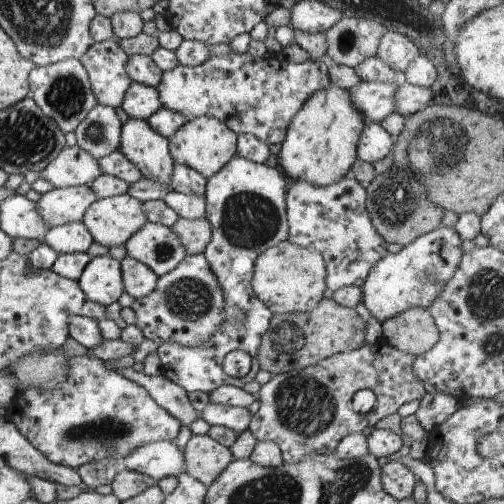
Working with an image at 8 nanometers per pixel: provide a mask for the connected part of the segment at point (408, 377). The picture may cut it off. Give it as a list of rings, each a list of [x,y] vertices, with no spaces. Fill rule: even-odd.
[[[376,343],[373,346],[361,345],[357,349],[352,349],[350,352],[336,353],[324,360],[318,362],[314,366],[309,366],[303,369],[291,370],[290,372],[280,373],[274,375],[266,384],[261,386],[260,389],[260,405],[258,411],[253,414],[251,418],[251,423],[249,424],[249,431],[256,437],[257,441],[272,441],[274,444],[277,444],[281,448],[281,455],[284,463],[296,463],[300,461],[305,455],[312,452],[334,452],[335,448],[338,446],[338,443],[349,434],[352,433],[362,433],[362,430],[367,426],[372,426],[378,422],[378,420],[382,420],[388,414],[394,414],[397,412],[398,408],[402,406],[402,404],[406,402],[412,402],[412,400],[421,399],[425,395],[424,385],[420,382],[420,379],[414,374],[413,364],[414,364],[414,356],[409,355],[408,353],[402,352],[397,348],[394,348],[389,344],[381,344],[377,345]],[[358,390],[372,390],[376,395],[376,401],[373,409],[367,413],[356,412],[354,408],[352,408],[352,398],[354,398],[354,394],[358,392]]]

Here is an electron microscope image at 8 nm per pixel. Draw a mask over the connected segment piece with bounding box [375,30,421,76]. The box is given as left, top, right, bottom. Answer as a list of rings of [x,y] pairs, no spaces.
[[[387,30],[379,40],[375,56],[403,76],[408,65],[420,52],[420,48],[406,35]]]

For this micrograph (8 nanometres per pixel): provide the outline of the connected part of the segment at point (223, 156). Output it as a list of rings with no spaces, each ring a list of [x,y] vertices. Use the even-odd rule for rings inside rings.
[[[201,116],[186,121],[169,139],[173,161],[188,165],[207,179],[218,172],[237,152],[237,134],[216,117]]]

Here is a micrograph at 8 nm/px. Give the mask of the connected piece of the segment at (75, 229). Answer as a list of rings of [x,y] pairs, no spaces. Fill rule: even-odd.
[[[74,221],[50,228],[45,234],[44,242],[59,255],[86,253],[92,246],[93,236],[83,221]]]

